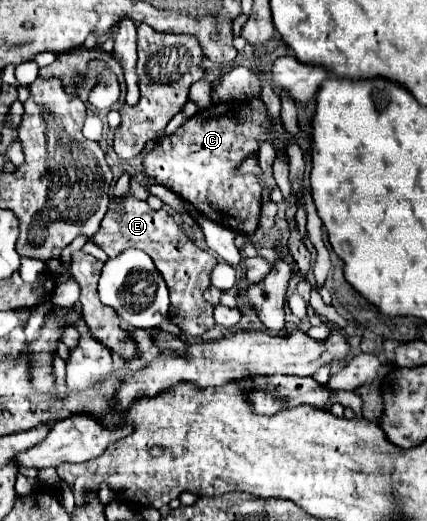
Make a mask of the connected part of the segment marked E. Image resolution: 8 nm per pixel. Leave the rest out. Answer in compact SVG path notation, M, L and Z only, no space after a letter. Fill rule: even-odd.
M125 197L121 205L111 201L109 211L101 223L101 229L93 237L93 241L109 255L115 257L123 249L137 247L145 251L153 261L159 273L163 275L169 297L171 297L171 307L169 307L169 319L177 323L185 335L203 335L209 331L215 321L213 321L213 305L203 299L203 291L211 285L209 275L211 269L217 265L217 257L209 255L207 251L199 249L173 221L173 217L159 209L153 211L145 201L139 201L135 197Z

